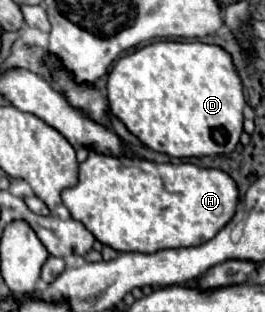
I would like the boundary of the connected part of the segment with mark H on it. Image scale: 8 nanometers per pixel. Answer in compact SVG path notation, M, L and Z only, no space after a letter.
M89 152L87 160L79 164L79 184L61 192L61 200L75 220L79 220L101 244L117 252L153 254L167 248L199 246L211 240L235 214L237 184L231 176L215 168L199 168L189 162L157 164L145 158L105 156Z

